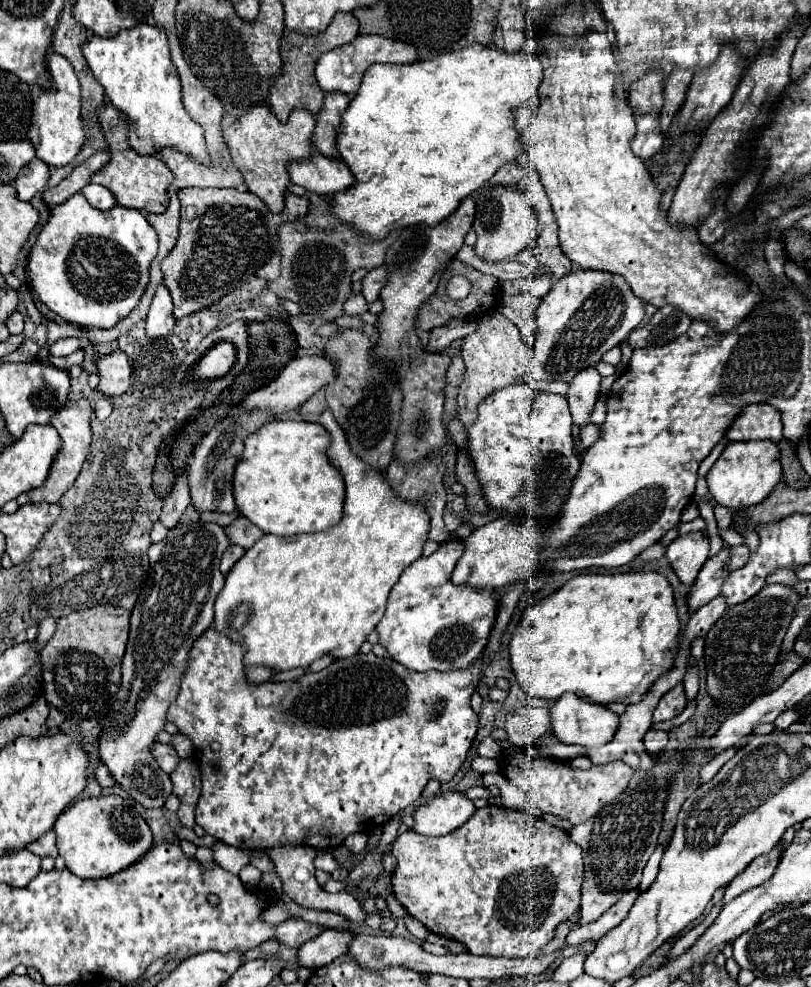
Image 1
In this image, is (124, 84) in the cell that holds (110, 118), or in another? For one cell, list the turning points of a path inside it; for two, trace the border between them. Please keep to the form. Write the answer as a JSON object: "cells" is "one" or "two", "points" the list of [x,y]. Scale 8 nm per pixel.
{"cells":"two","points":[[105,95],[119,111],[125,113],[129,118],[129,130],[127,131],[129,145],[141,155],[159,155]]}

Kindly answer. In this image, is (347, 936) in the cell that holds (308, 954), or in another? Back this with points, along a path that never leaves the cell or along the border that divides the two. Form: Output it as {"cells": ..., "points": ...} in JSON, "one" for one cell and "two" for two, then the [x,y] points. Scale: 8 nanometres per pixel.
{"cells":"one","points":[[326,940]]}

